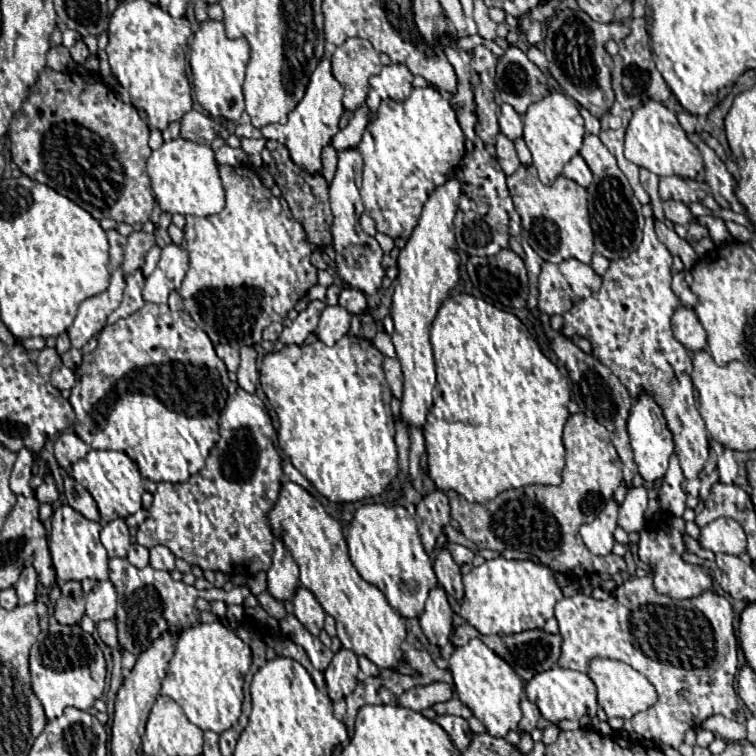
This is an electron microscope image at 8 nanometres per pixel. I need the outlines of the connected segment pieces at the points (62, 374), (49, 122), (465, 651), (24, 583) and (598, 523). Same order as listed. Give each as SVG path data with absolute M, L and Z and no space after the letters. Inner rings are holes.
M58 365L54 371L52 371L52 385L56 389L72 389L76 383L76 375L72 369L68 369L66 365Z
M44 67L14 119L16 135L12 135L12 161L24 175L72 199L94 219L110 217L130 225L136 221L150 221L154 195L150 193L150 179L146 175L146 159L152 153L148 147L148 125L140 119L132 105L122 103L100 79L78 75L76 71L58 73Z
M472 639L464 647L456 647L448 659L450 671L454 677L454 687L458 699L468 705L478 721L482 721L492 737L506 737L508 731L516 729L522 711L520 711L520 697L524 689L524 681L504 659L500 659L492 649L488 649L480 639Z
M32 565L24 567L22 573L20 573L20 579L16 581L16 593L18 593L18 599L20 599L20 605L26 605L26 603L32 603L36 599L36 585L38 585L38 575L36 575L36 569Z
M610 499L604 511L600 511L600 515L592 523L580 527L580 535L594 555L608 555L612 551L616 523L618 523L618 503L616 499Z

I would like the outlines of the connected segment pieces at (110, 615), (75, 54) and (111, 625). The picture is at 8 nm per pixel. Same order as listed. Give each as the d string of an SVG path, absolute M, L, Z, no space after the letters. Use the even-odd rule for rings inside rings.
M106 579L104 583L96 583L92 591L86 595L86 615L98 623L104 619L114 619L116 613L116 591L114 585Z
M78 39L78 41L70 47L70 55L72 55L72 59L74 59L76 63L82 63L82 61L90 55L90 51L88 51L88 47L84 45L84 41Z
M116 621L98 623L96 629L98 629L100 639L102 639L106 645L110 645L110 647L116 647L116 645L118 645L118 643L116 643Z

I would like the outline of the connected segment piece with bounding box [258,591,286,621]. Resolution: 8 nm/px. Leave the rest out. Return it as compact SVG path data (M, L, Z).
M264 591L262 595L258 595L258 603L262 605L274 619L278 619L278 621L286 617L286 611L282 611L284 605L282 605L280 601L276 601L274 597L270 597L266 591Z

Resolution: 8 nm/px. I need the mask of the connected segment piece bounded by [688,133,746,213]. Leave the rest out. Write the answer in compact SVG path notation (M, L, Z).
M698 133L688 135L692 139L692 143L696 143L696 147L700 149L702 157L704 157L704 169L706 169L706 183L712 189L712 197L718 201L718 205L722 209L732 209L734 213L746 213L742 203L736 199L736 179L728 173L726 165L720 161L720 157L700 139Z

